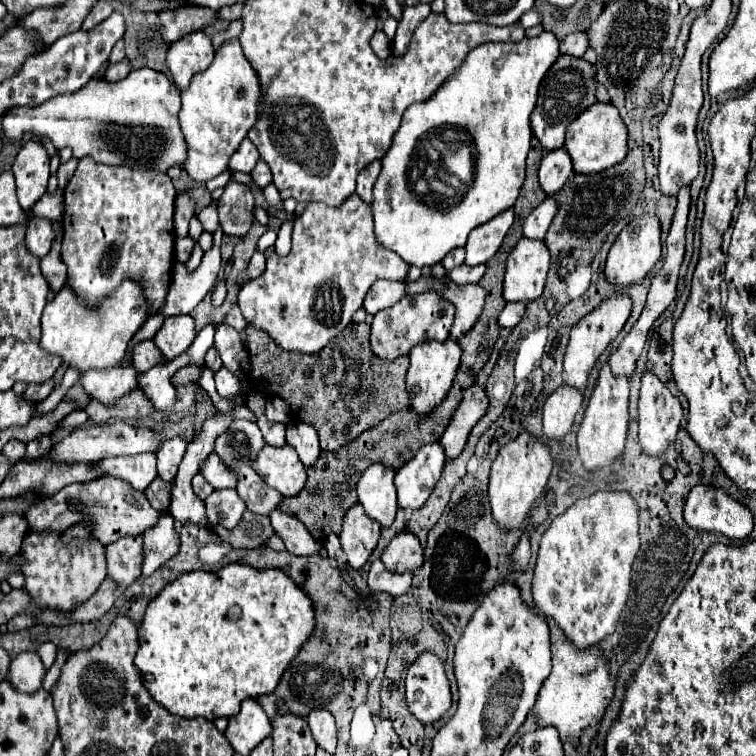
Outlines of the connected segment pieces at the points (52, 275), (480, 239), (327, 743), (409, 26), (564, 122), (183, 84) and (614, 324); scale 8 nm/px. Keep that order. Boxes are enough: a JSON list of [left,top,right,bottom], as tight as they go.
[[41,222,67,292],[465,208,515,264],[307,710,337,754],[392,3,431,56],[531,56,597,152],[167,30,213,88],[565,290,631,390]]

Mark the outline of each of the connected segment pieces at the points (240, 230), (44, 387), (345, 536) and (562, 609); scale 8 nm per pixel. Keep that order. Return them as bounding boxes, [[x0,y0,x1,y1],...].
[[217,180,253,236],[25,378,55,402],[339,502,381,568],[533,492,639,648]]

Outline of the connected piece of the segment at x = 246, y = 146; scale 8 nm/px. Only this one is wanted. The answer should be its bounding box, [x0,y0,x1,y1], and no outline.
[229,138,259,172]

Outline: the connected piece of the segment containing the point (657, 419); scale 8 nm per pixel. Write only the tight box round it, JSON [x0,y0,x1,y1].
[637,372,683,456]

